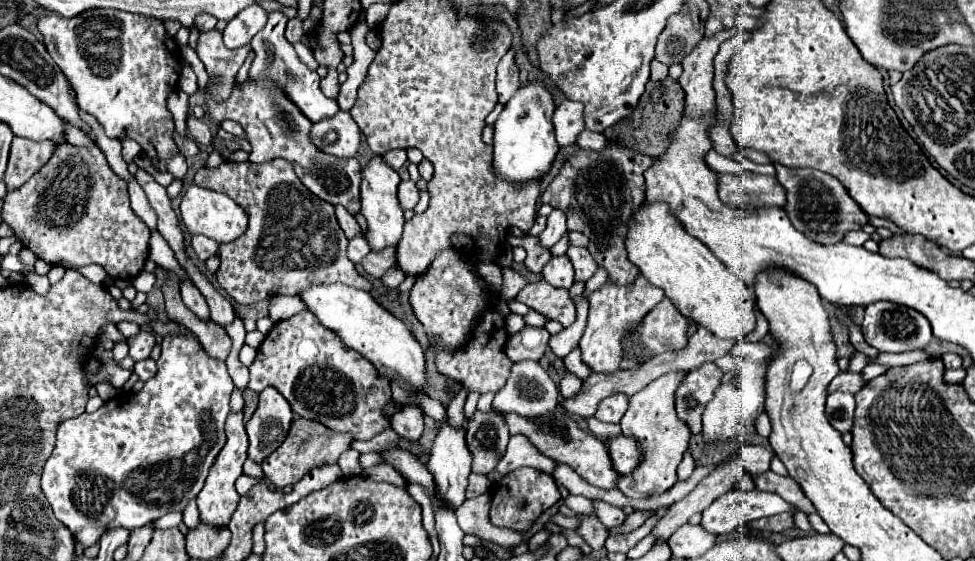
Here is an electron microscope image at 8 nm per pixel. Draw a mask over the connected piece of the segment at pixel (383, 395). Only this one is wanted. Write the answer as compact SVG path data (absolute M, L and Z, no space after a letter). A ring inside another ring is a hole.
M308 311L276 323L258 347L256 361L250 365L248 387L260 393L268 385L286 397L296 415L320 421L332 431L350 431L354 439L372 439L388 427L382 407L392 397L390 381L378 375L362 355L348 349L338 335L326 331Z

